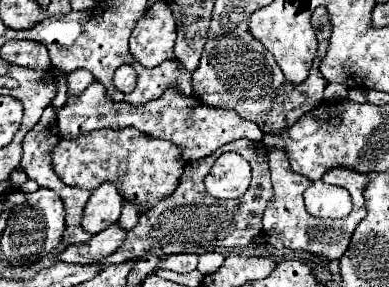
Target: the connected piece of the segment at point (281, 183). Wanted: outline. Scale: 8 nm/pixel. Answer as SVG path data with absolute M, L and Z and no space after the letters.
M275 146L267 148L267 162L269 162L273 190L275 190L275 196L269 202L269 206L265 210L265 216L263 216L263 234L265 234L267 242L273 244L275 248L305 250L305 252L311 252L311 254L327 256L329 260L339 260L341 254L347 250L347 244L351 240L351 234L353 234L355 226L365 218L363 190L367 188L367 182L369 182L367 174L355 172L355 170L345 168L345 166L331 168L323 174L323 182L337 184L337 186L345 188L353 201L353 210L349 216L345 216L341 220L325 220L325 218L315 218L315 216L307 214L305 204L303 204L303 190L307 186L311 186L313 180L309 180L303 174L297 174L289 168L289 156L287 156L285 148L275 148Z

